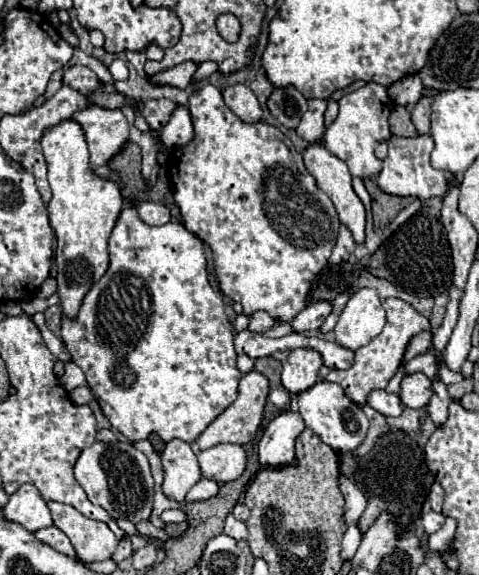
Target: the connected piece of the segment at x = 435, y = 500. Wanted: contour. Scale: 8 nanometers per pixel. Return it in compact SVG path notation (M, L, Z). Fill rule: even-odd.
M434 483L434 487L432 487L432 491L430 491L428 499L430 499L430 505L432 505L432 509L434 509L434 511L442 511L444 489L442 489L442 485L440 485L440 483Z

